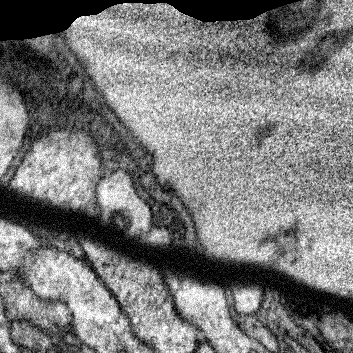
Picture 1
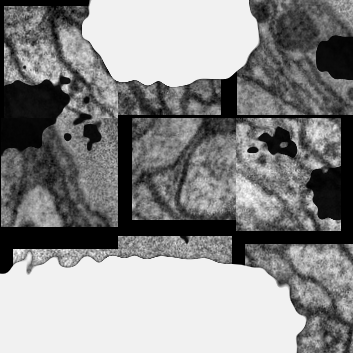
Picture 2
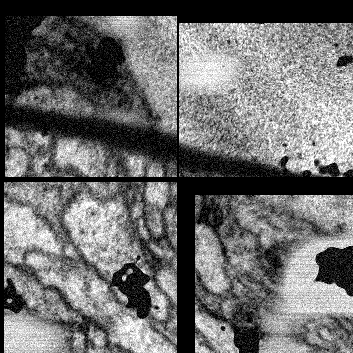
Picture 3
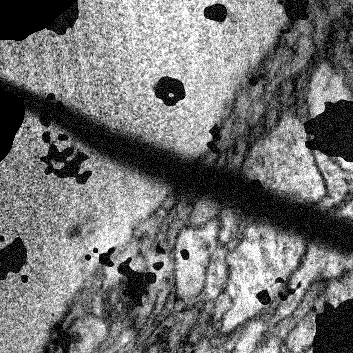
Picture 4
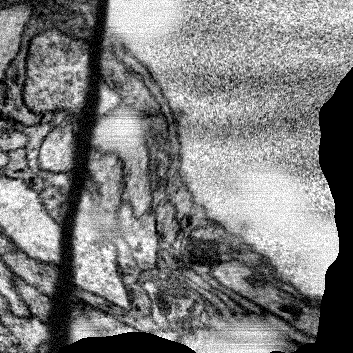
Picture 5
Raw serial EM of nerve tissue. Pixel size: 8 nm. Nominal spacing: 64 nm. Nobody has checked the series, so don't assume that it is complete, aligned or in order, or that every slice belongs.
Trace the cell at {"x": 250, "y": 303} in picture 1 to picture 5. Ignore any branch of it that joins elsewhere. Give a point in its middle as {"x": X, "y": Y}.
{"x": 141, "y": 232}

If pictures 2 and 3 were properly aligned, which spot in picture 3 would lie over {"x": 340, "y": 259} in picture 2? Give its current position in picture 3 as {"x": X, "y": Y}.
{"x": 72, "y": 258}

